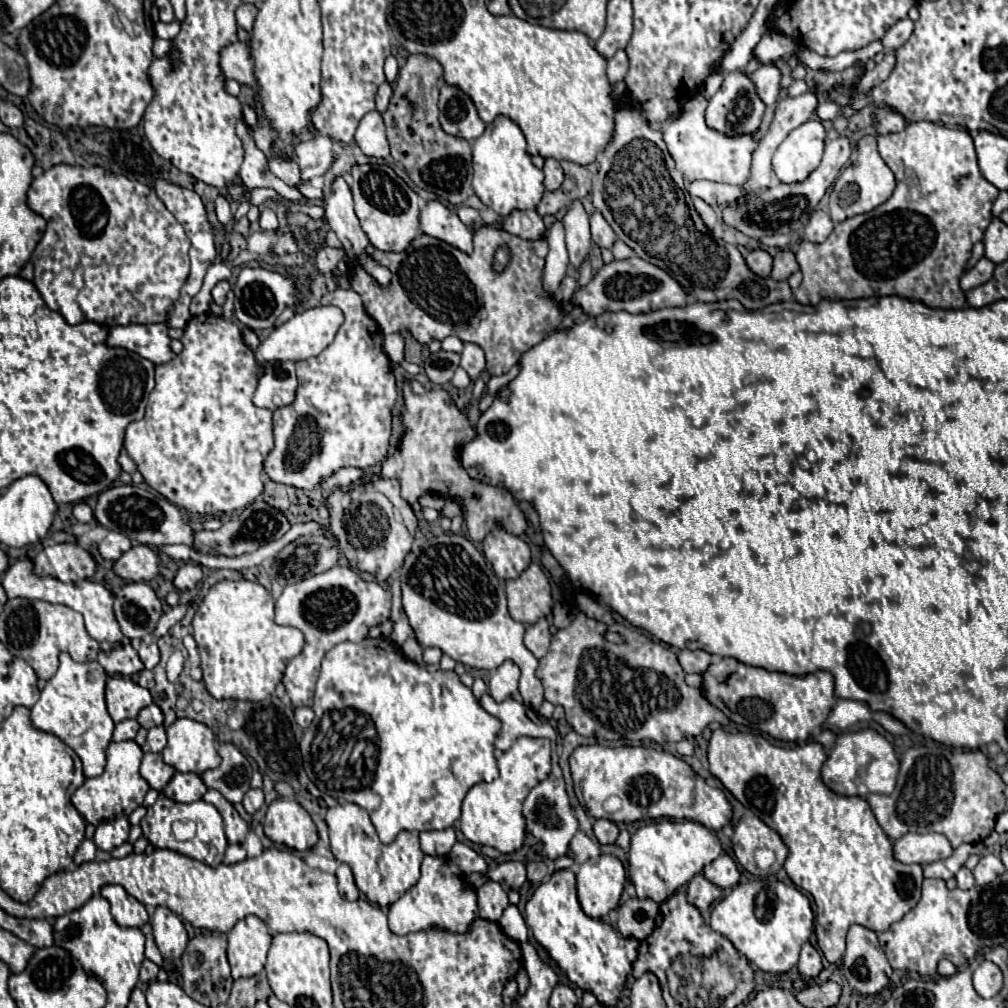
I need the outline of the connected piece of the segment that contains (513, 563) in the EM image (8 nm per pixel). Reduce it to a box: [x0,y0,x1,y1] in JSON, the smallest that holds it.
[482,524,530,580]

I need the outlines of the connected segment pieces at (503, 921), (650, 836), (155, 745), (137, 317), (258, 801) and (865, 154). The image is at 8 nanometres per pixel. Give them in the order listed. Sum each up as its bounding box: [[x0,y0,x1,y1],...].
[[500,906,528,944],[630,820,722,902],[142,726,166,752],[28,164,190,328],[242,788,264,814],[830,136,896,224]]

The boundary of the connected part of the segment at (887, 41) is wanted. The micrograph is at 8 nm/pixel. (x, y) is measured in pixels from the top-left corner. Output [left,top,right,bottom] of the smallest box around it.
[882,18,914,52]

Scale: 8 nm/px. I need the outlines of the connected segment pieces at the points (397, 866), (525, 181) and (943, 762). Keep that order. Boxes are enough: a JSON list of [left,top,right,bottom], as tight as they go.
[[326,804,422,908],[472,116,546,216],[866,746,1004,848]]

